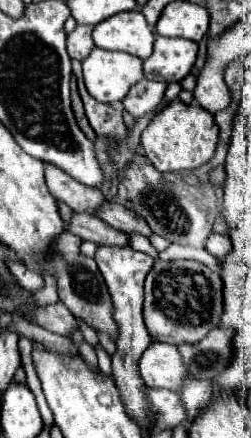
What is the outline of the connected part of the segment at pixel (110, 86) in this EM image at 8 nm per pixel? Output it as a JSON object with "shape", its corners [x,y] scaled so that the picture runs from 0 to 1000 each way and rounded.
{"shape":[[[371,112],[331,139],[339,199],[394,235],[490,231],[506,208],[570,180],[562,144],[514,121]]]}

